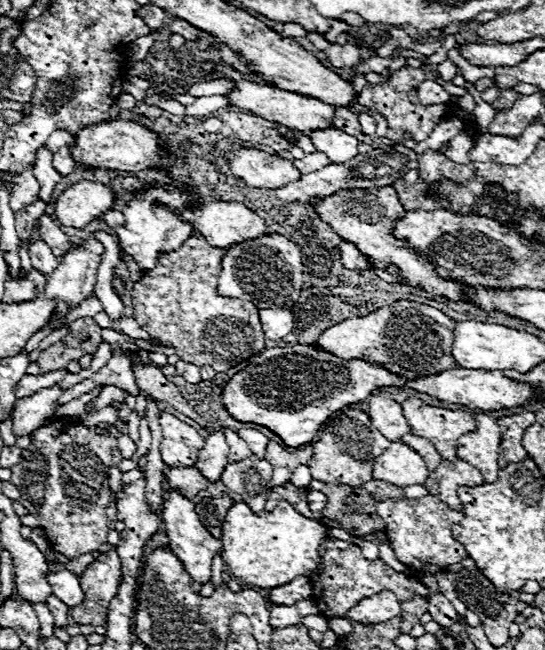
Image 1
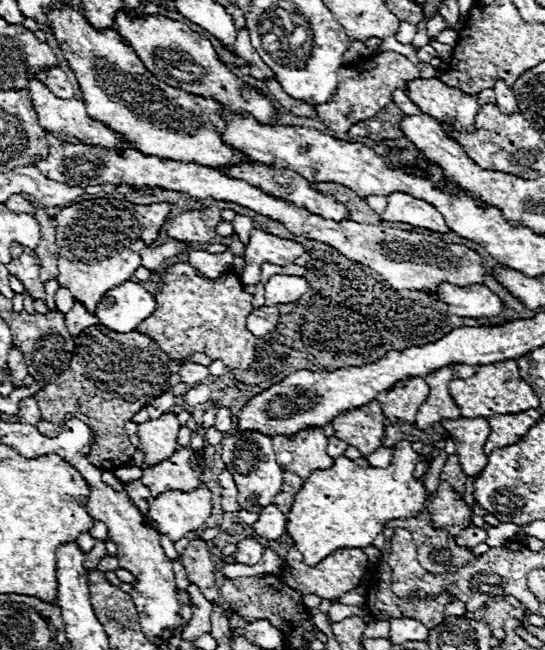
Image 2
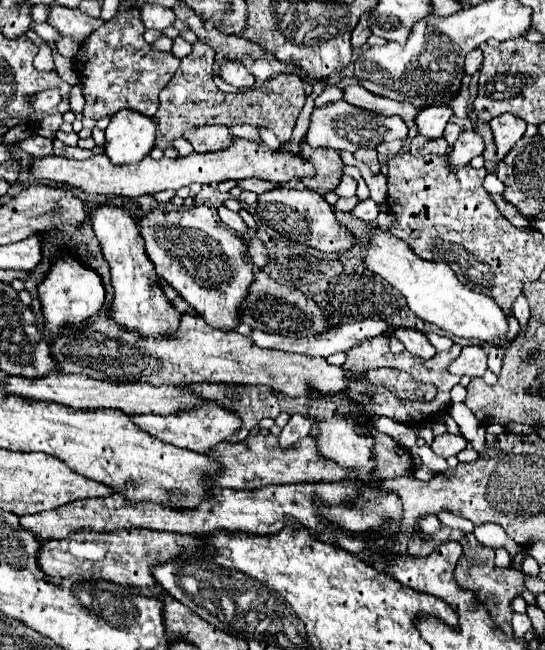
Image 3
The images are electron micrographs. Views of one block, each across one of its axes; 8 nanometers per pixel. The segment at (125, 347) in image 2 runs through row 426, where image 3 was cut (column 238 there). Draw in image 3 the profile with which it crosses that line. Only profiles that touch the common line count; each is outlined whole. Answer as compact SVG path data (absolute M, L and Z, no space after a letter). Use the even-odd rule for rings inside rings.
M196 42L192 54L182 58L182 64L168 86L160 92L160 108L154 114L160 132L168 142L180 138L186 128L198 128L206 124L250 124L261 126L275 133L281 143L288 141L292 135L299 114L306 102L302 90L302 80L294 74L282 74L274 80L264 82L260 88L238 90L234 94L220 92L212 82L214 50L206 44Z

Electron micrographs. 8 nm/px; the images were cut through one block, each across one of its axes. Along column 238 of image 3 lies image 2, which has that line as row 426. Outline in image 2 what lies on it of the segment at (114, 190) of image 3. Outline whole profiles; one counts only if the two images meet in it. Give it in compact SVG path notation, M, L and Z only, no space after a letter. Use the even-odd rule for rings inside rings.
M162 414L158 420L148 420L144 424L138 424L140 448L144 450L146 466L156 466L158 462L166 460L176 452L178 430L180 422L176 414Z

